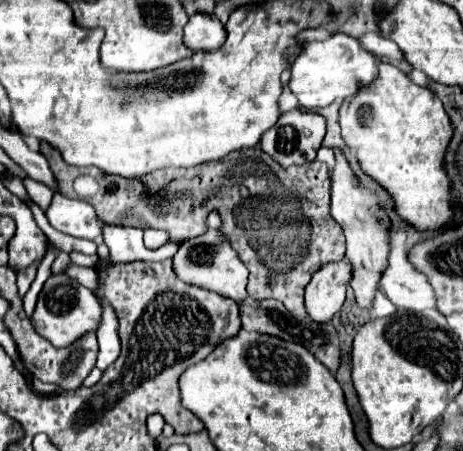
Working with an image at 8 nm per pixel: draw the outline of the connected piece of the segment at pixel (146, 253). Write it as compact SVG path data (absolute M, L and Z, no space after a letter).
M104 224L104 242L110 250L110 264L126 264L134 260L142 262L158 262L172 258L180 243L168 241L157 250L148 250L142 242L142 230L138 228L120 228Z

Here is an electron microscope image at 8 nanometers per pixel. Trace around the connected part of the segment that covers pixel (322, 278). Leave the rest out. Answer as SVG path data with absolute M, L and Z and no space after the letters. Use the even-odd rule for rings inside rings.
M346 260L328 262L306 286L306 310L312 320L330 320L344 304L344 292L352 280L352 266Z

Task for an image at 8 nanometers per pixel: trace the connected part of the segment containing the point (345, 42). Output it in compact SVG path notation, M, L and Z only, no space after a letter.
M338 32L326 40L302 44L298 58L290 66L288 88L298 98L300 108L314 110L332 104L336 98L344 100L348 96L354 96L360 84L370 84L376 76L378 60L370 52L366 52L356 38Z

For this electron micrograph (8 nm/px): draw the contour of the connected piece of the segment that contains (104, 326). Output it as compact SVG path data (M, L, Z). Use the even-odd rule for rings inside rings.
M96 288L96 298L102 306L102 318L100 318L100 324L98 324L98 344L100 344L100 352L98 352L98 362L96 366L100 370L108 368L120 354L120 338L118 338L118 318L114 314L114 308L110 306L110 302L98 294L98 288Z

